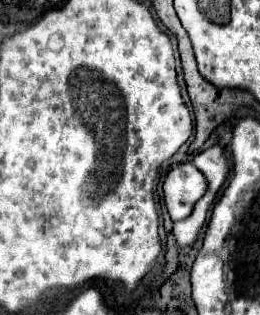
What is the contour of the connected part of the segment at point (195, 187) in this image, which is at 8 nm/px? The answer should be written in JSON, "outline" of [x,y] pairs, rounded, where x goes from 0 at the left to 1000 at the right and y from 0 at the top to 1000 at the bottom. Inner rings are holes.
{"outline":[[[696,517],[635,562],[627,606],[658,695],[696,702],[735,683],[750,644],[788,619],[796,568],[742,517]]]}

